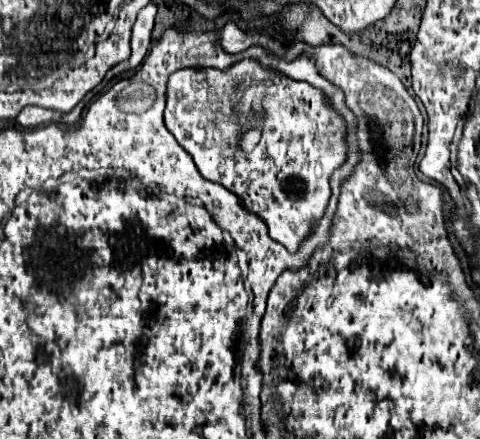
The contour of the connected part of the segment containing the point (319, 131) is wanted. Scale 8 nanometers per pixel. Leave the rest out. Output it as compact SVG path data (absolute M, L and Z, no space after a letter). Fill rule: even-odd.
M242 59L226 71L212 67L178 69L170 75L166 89L166 129L176 137L180 147L192 155L202 177L230 189L248 211L264 219L274 241L282 243L290 253L296 253L300 243L310 237L312 227L322 219L328 207L332 195L328 181L332 171L338 169L348 157L346 121L328 105L324 91L312 87L306 81L294 81L274 69L266 69L256 59ZM246 87L254 87L254 93L262 95L262 105L268 113L262 139L252 153L240 153L236 145L236 139L242 133L242 123L236 119L236 105Z

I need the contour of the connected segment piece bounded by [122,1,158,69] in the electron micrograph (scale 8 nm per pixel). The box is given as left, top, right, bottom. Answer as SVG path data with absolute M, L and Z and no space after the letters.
M148 3L140 13L138 13L138 19L134 23L134 29L132 29L132 55L128 61L122 61L122 63L130 63L130 69L132 67L138 67L146 53L148 53L148 47L150 47L150 33L152 33L152 27L154 27L154 17L156 17L156 3Z

